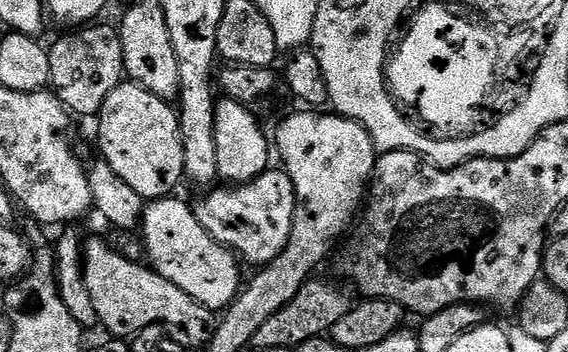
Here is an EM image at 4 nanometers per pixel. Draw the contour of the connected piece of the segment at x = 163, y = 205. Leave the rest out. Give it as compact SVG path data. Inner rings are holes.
M178 195L159 197L145 206L140 234L146 244L149 268L155 273L176 283L192 299L215 311L225 311L240 292L238 265L240 261L229 249L225 249L204 231L200 219L196 219L193 208L178 198Z

